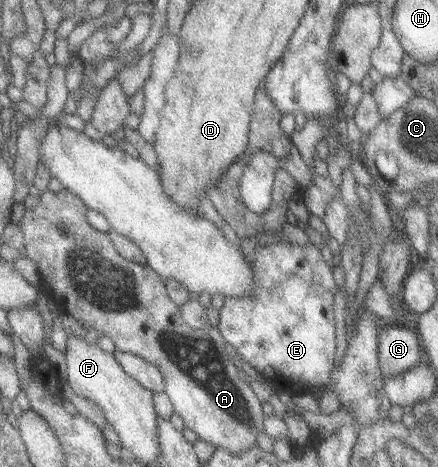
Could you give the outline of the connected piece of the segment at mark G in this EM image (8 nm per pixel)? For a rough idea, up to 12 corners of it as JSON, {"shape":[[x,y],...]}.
{"shape":[[411,327],[379,330],[382,378],[419,364],[421,346]]}

